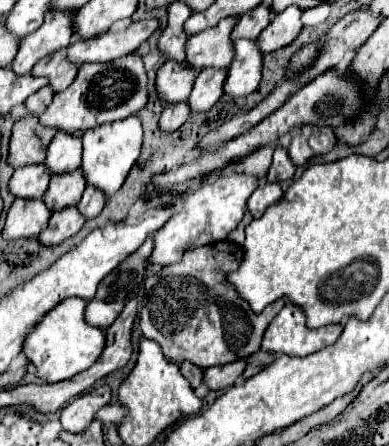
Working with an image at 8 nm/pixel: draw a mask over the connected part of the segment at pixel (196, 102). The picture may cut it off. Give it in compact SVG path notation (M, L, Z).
M206 68L196 76L192 94L188 98L188 106L190 112L198 114L198 112L208 112L218 98L224 94L222 92L222 82L226 78L226 68L218 70L218 68Z

